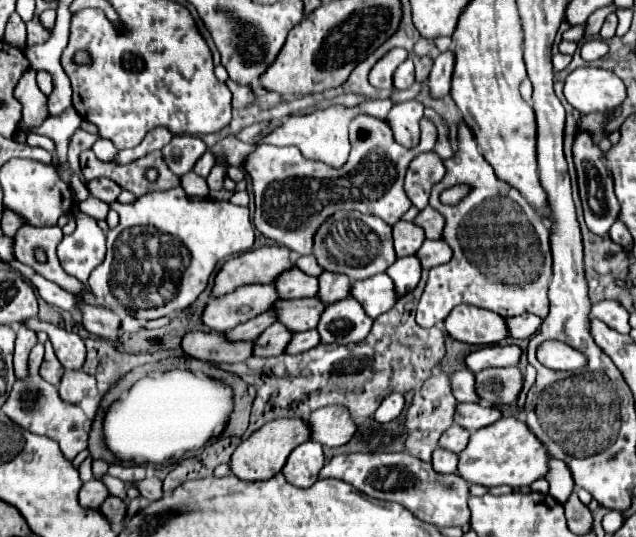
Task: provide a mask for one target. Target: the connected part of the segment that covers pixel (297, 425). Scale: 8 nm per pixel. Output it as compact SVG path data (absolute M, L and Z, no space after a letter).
M276 418L276 420L270 420L234 450L232 460L230 460L232 474L236 474L242 480L250 480L250 482L268 480L284 468L290 452L296 446L300 446L308 440L310 440L310 424L304 418Z

